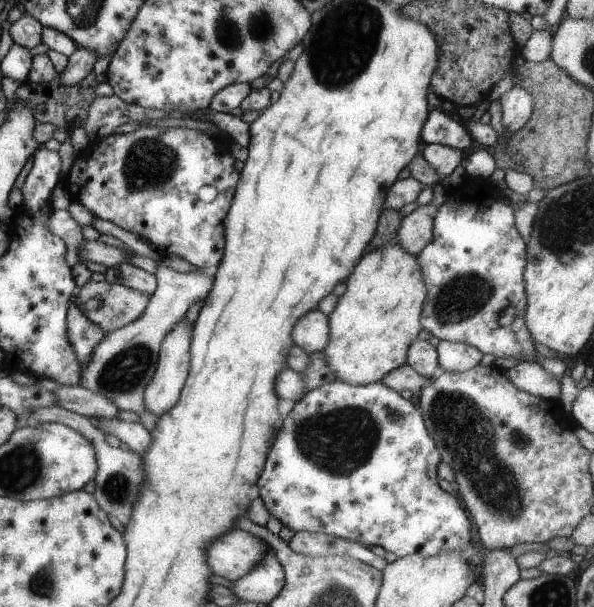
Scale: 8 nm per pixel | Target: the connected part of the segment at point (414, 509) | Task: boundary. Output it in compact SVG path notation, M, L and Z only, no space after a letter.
M347 382L324 383L319 388L306 392L304 396L296 401L289 414L283 418L281 428L271 444L271 452L265 460L265 466L257 478L257 488L259 488L259 497L262 499L269 515L275 517L282 526L286 526L293 533L306 531L311 533L322 533L331 537L349 540L360 546L378 546L386 552L391 552L397 559L409 554L419 554L425 558L431 556L443 556L443 554L467 553L472 552L470 544L470 525L461 506L458 506L457 498L450 493L444 492L438 486L437 466L441 462L441 456L427 432L425 422L417 408L411 404L410 400L401 398L395 390L390 390L375 382L365 384L365 386L351 386Z

